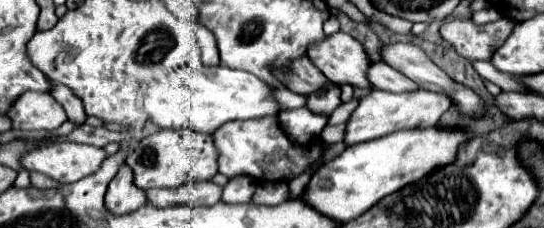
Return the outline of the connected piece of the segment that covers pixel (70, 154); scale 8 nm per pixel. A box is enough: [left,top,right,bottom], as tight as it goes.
[21,141,107,183]

